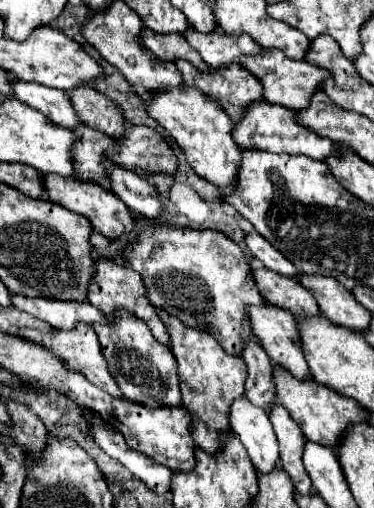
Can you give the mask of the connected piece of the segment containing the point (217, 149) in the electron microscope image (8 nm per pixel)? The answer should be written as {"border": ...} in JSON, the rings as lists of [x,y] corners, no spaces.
{"border":[[[183,85],[181,89],[171,89],[169,93],[153,93],[147,103],[147,111],[185,151],[189,165],[199,177],[211,181],[219,189],[237,189],[237,169],[241,165],[243,151],[233,139],[235,123],[217,101],[193,87]]]}

